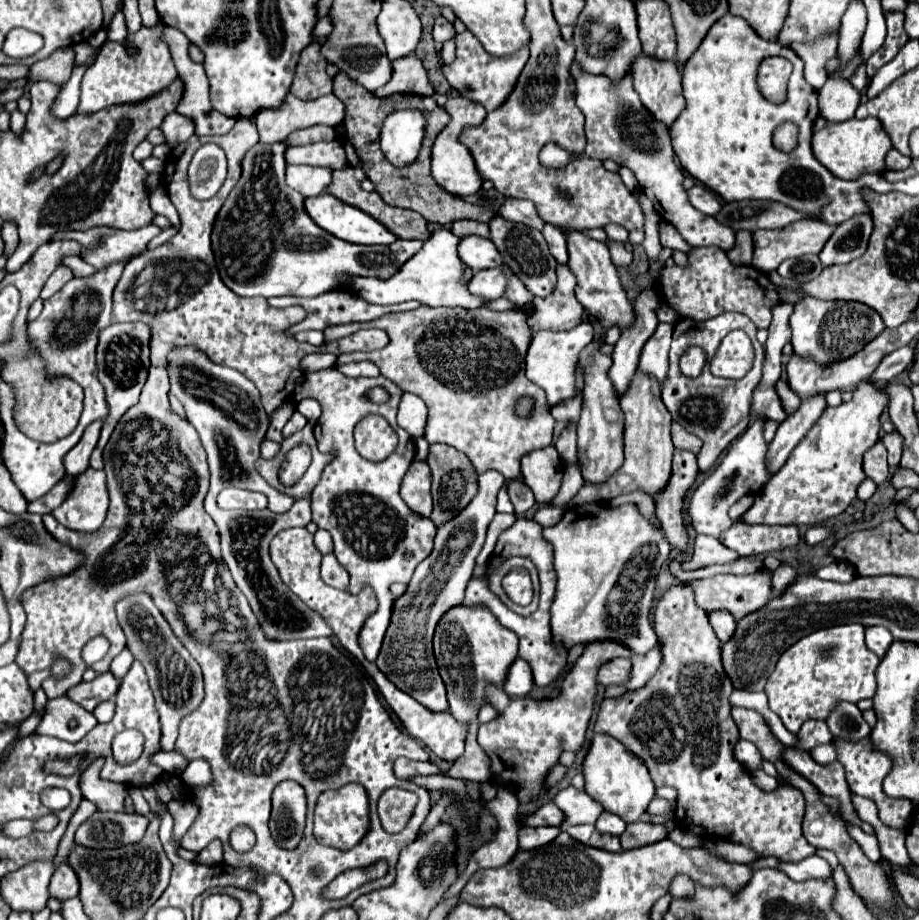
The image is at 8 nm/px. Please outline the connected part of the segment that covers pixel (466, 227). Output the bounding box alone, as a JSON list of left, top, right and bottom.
[451,219,489,239]

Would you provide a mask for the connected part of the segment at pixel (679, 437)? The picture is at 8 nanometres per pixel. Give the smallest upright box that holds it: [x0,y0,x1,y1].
[671,423,701,453]

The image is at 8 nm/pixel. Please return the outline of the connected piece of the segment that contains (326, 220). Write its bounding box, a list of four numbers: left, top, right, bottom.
[305,193,399,245]

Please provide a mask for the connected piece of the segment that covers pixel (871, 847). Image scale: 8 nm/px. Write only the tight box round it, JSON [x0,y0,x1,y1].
[847,825,881,861]

